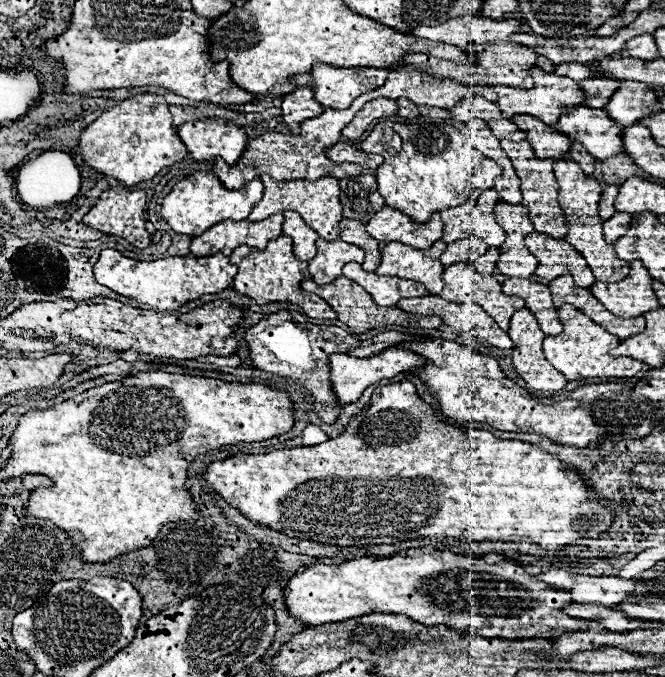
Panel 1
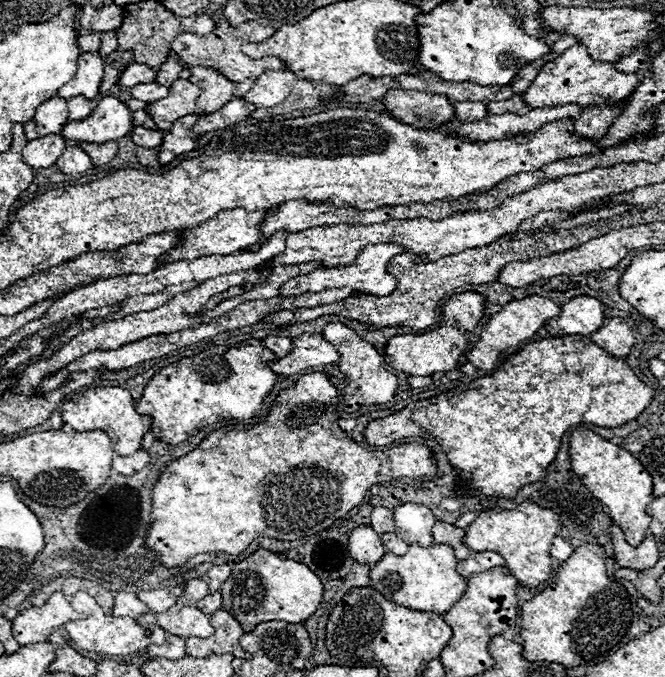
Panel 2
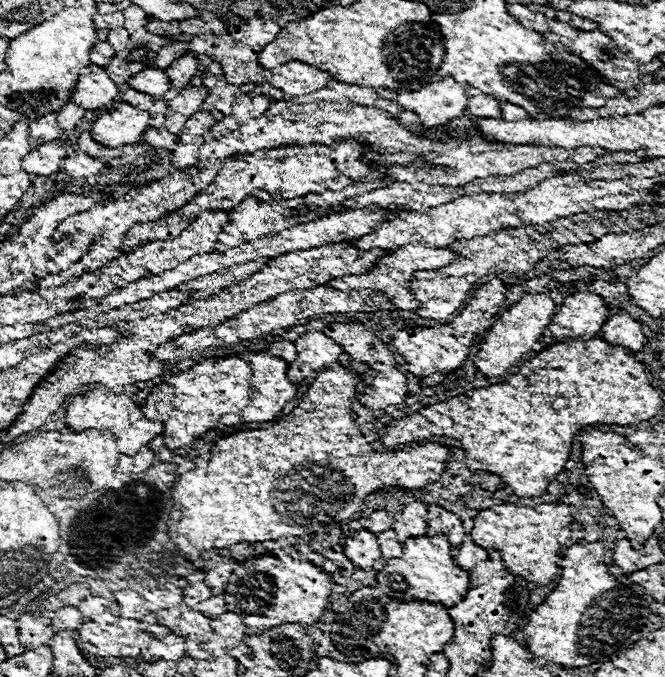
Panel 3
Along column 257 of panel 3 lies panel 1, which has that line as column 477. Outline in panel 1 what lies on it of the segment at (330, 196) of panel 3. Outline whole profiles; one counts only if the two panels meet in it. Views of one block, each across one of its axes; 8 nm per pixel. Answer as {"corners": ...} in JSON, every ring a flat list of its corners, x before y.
{"corners":[[496,190,482,192,476,200,466,202,464,206,456,206,440,212,444,230,442,242,452,244,466,236,482,238,488,246,502,246,506,240,504,230,494,220,494,206,498,204]]}

